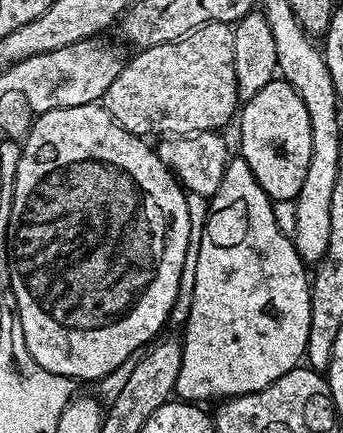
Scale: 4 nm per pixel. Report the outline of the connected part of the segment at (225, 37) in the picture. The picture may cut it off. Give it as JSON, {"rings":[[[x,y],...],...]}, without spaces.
{"rings":[[[206,23],[177,41],[145,47],[134,54],[124,62],[121,73],[113,77],[113,85],[101,100],[107,112],[129,133],[140,137],[195,135],[198,131],[219,131],[236,118],[240,97],[233,69],[233,30],[228,24]]]}

